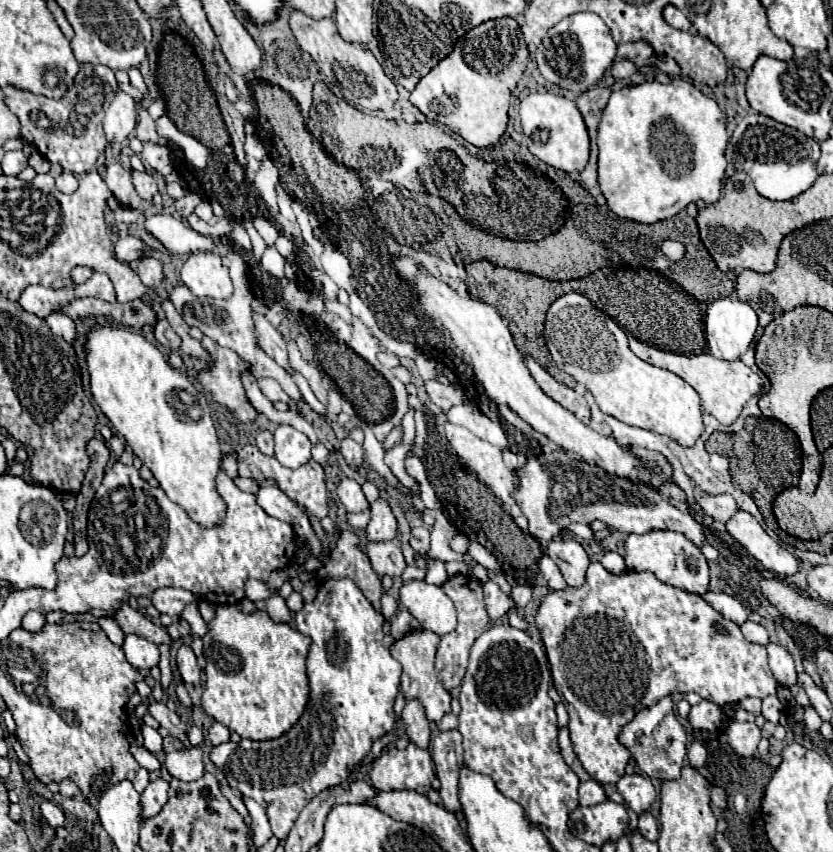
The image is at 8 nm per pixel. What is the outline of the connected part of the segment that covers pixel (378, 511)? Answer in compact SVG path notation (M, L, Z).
M378 499L370 505L372 519L366 527L368 541L392 541L396 537L396 517L390 511L390 505L384 499Z

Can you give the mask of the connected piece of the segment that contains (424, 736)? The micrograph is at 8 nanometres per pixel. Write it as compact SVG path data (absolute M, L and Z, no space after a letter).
M408 699L402 711L402 721L404 721L404 729L406 735L412 743L416 743L418 747L426 749L428 741L430 741L430 727L428 727L428 719L424 713L424 707L418 699Z

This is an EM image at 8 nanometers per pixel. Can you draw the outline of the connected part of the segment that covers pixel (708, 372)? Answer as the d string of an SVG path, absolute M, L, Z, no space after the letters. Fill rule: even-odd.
M630 337L630 349L642 361L656 365L656 367L662 367L662 369L668 369L668 371L676 373L678 377L682 377L686 383L690 383L696 389L696 393L700 395L704 411L710 413L712 417L716 417L722 425L732 425L736 421L736 417L740 415L744 403L752 395L758 395L762 391L762 379L750 367L746 367L740 359L722 361L710 353L698 353L698 355L670 353L670 351L662 351L662 349L652 347L652 345L646 345L646 343L638 341L636 337Z

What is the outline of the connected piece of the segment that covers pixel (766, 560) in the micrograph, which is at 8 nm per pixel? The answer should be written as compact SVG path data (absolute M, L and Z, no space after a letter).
M738 511L732 521L726 523L726 531L768 571L774 571L782 577L790 577L798 571L798 559L780 547L750 513Z

